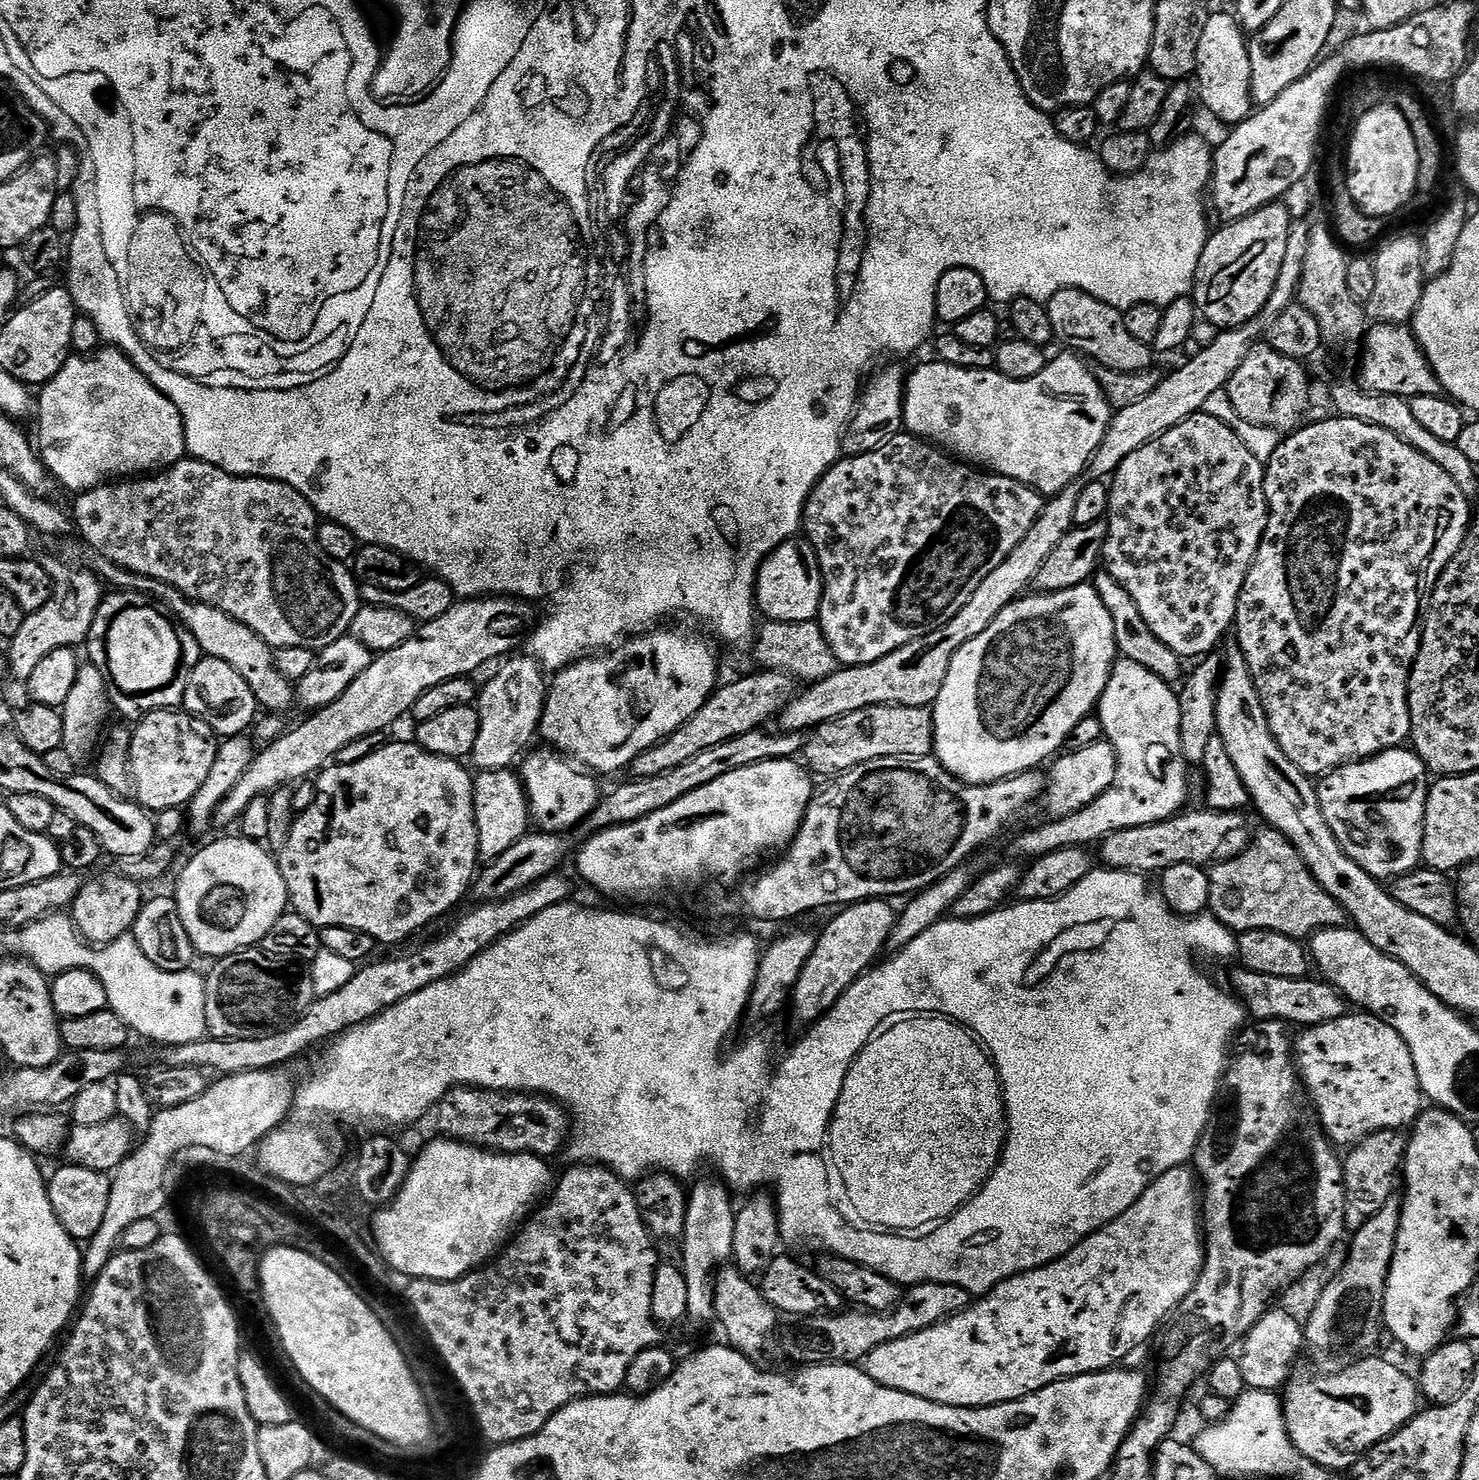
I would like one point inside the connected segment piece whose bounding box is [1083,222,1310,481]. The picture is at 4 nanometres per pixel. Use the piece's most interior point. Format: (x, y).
(1182, 394)

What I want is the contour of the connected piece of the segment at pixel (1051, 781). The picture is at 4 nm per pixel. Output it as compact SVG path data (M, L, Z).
M1107 739L1094 742L1085 748L1073 747L1071 751L1057 755L1051 765L1052 773L1049 771L1046 776L1046 795L1042 805L1044 804L1045 810L1049 812L1047 815L1053 820L1063 820L1070 814L1078 814L1083 808L1090 806L1090 802L1102 798L1102 794L1113 791L1115 784L1112 783L1120 772L1116 751Z

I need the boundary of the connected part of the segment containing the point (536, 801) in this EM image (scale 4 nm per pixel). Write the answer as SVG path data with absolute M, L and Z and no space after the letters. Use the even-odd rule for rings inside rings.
M552 750L547 751L536 753L533 751L523 757L524 772L522 771L522 779L524 788L528 791L530 816L535 827L542 832L555 832L561 827L559 825L560 820L575 818L576 804L595 805L598 795L596 796L596 784L591 780L593 777L587 771L579 770L580 772L575 772L568 765L571 763L563 755Z

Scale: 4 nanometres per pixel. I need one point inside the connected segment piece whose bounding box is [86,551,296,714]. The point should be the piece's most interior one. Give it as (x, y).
(219, 636)

